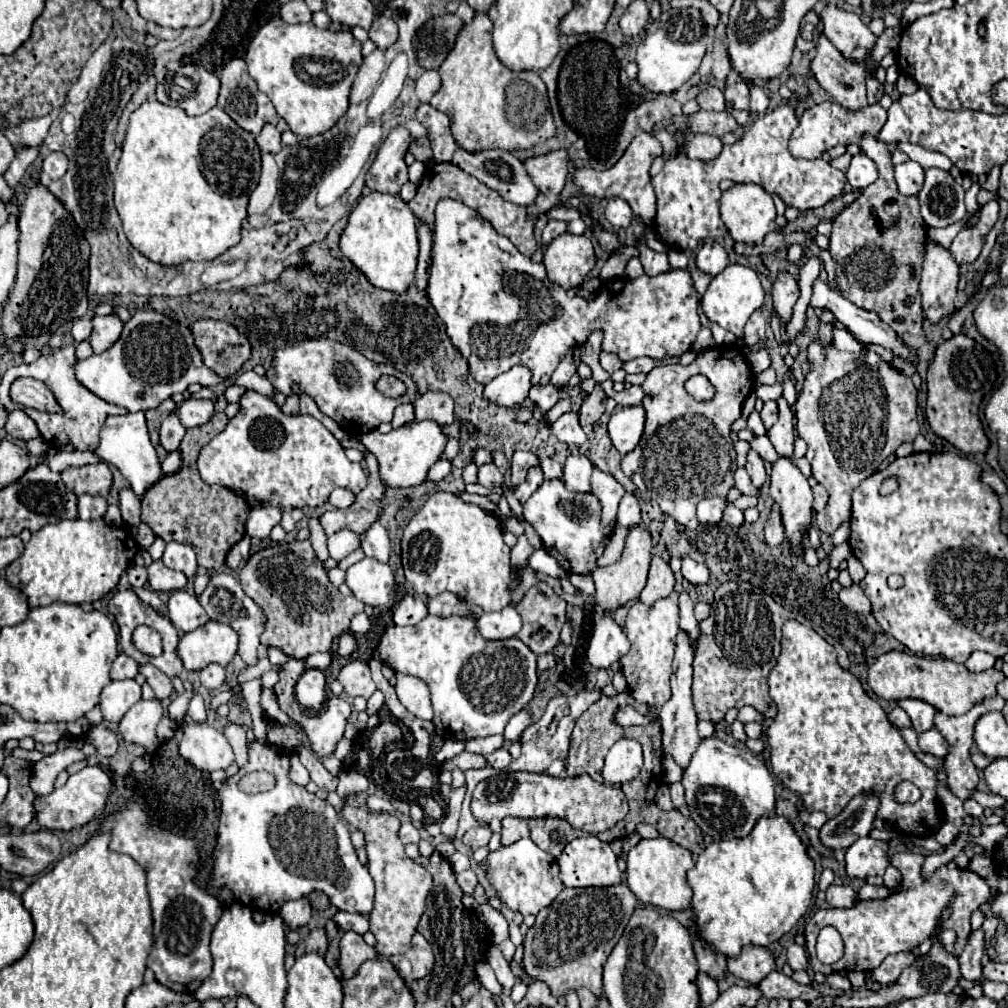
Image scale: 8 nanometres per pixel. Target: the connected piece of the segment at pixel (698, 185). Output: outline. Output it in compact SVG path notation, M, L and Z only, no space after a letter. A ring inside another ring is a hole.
M793 95L789 103L757 117L753 125L745 129L743 137L733 145L723 145L723 151L713 161L691 161L685 155L665 161L665 167L653 179L653 187L657 187L657 207L667 207L667 223L655 223L655 231L665 245L671 245L669 249L695 249L701 241L719 239L727 233L719 210L721 189L717 185L721 179L757 183L767 193L779 195L787 207L795 207L797 211L823 207L843 193L843 171L833 169L823 159L797 159L787 149L789 135L799 125L797 105L803 99L801 95Z

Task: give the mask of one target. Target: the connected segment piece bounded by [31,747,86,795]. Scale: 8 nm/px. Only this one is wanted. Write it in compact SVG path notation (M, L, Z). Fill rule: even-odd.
M67 747L57 750L53 755L43 757L33 765L31 773L31 787L37 795L47 795L53 791L53 783L57 779L57 773L67 769L67 765L84 760L86 756L80 749Z

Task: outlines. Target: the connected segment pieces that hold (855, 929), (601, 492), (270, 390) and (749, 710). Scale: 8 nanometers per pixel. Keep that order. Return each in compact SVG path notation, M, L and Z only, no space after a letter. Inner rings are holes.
M903 851L903 853L891 853L889 863L901 873L901 885L899 889L889 895L887 899L875 899L875 901L857 901L849 909L819 909L805 927L807 937L807 953L811 957L811 967L815 973L831 973L831 971L873 971L881 965L881 961L887 955L899 953L899 951L911 951L917 947L927 935L935 933L937 929L953 929L957 933L957 939L967 939L971 933L969 917L973 909L983 905L991 891L983 877L975 875L969 869L949 869L947 865L939 867L929 879L921 877L921 867L925 863L923 853ZM953 891L953 895L949 895ZM949 909L949 917L941 917L943 911ZM831 925L835 927L845 943L843 957L833 965L823 965L817 961L815 955L815 939L819 931Z
M595 469L591 477L591 493L601 503L601 519L605 527L615 527L617 523L617 505L625 495L625 489L607 473Z
M245 371L245 373L241 373L241 375L237 377L237 385L247 387L247 389L251 389L251 391L259 391L259 395L267 395L269 399L273 399L273 395L275 395L273 383L271 383L267 377L257 375L255 371Z
M741 707L737 719L739 719L743 725L745 725L745 723L753 723L753 721L759 721L759 723L761 723L761 721L763 721L763 715L761 715L759 711L755 711L753 707Z

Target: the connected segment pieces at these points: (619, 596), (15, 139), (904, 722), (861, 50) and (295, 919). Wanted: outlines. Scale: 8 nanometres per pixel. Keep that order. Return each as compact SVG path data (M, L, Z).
M635 525L629 529L627 537L625 537L625 549L619 557L617 563L607 565L607 567L597 567L591 575L595 581L595 603L599 607L603 607L605 611L613 611L619 605L625 605L633 599L639 597L639 593L643 591L645 583L647 583L647 571L651 567L651 555L653 555L653 541L651 541L651 533L647 531L645 525Z
M45 115L45 117L39 117L39 119L31 119L31 121L23 121L21 125L17 127L9 127L9 129L3 129L7 139L13 143L13 147L35 147L35 145L41 145L43 139L47 137L47 131L53 123L53 117L51 115Z
M897 705L891 713L887 713L887 719L897 727L897 729L903 729L903 727L911 727L911 721L909 721L909 715Z
M827 5L821 11L821 21L823 21L823 35L847 59L853 61L861 61L877 39L857 13L845 11L837 5Z
M295 899L295 901L287 901L281 907L281 917L283 921L291 927L291 929L299 929L303 925L309 923L311 919L311 903L307 899Z

